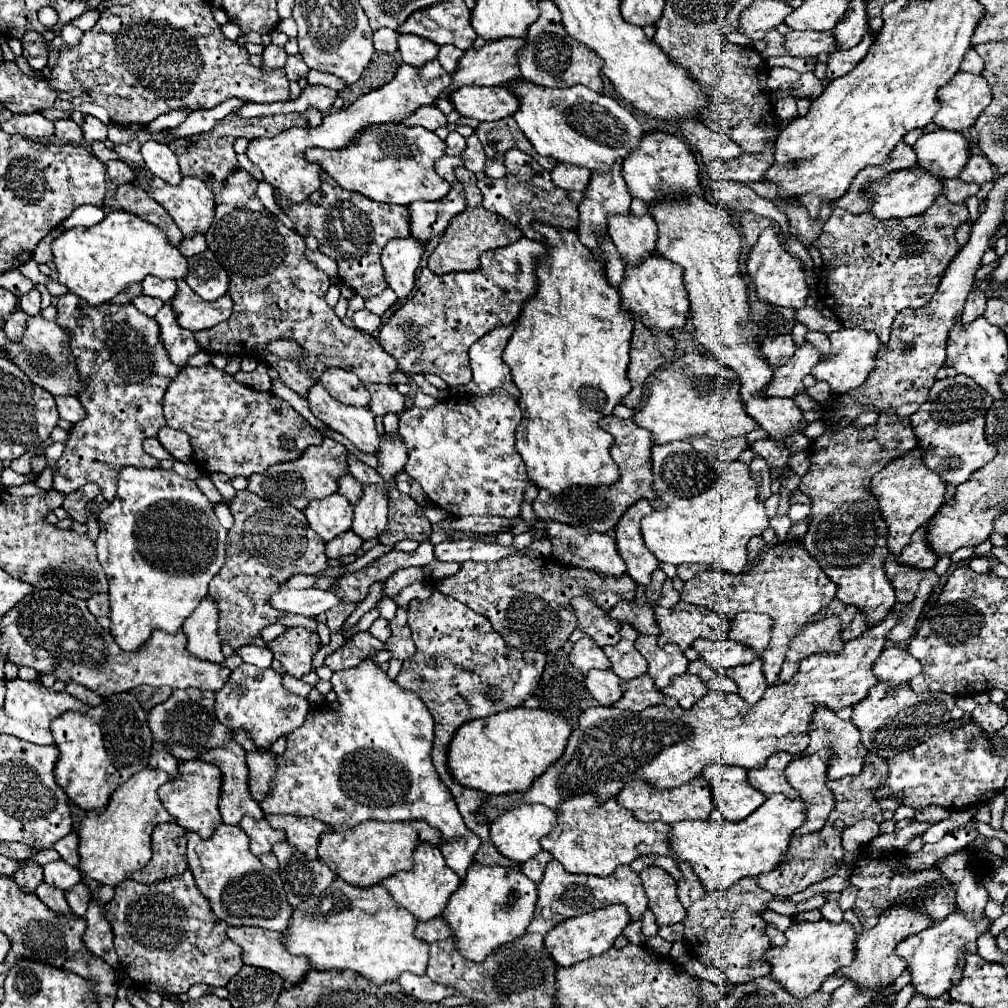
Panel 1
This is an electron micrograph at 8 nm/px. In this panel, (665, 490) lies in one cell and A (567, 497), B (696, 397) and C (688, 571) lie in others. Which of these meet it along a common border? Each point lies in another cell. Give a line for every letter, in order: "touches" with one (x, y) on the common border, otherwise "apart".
A: touches (652, 483)
B: touches (671, 441)
C: touches (701, 564)

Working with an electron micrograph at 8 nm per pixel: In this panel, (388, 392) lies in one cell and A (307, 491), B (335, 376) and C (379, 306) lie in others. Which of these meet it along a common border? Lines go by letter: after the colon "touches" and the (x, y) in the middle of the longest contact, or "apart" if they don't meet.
A: apart
B: touches (369, 394)
C: apart

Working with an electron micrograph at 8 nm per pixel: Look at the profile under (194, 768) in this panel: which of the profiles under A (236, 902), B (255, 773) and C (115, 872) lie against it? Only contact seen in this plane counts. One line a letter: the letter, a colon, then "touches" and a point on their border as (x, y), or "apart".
A: touches (203, 837)
B: apart
C: touches (162, 802)

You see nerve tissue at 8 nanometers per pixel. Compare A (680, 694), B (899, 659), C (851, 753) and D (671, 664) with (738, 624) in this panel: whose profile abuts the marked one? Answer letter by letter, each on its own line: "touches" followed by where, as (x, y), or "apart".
A: apart
B: apart
C: apart
D: apart

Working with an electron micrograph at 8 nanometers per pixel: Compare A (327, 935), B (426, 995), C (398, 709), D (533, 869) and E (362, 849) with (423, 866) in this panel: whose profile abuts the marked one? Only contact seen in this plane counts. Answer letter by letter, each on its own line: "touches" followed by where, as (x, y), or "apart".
A: touches (396, 903)
B: apart
C: touches (448, 865)
D: apart
E: touches (413, 860)

